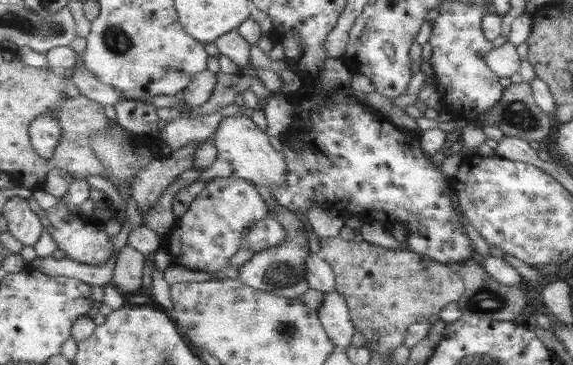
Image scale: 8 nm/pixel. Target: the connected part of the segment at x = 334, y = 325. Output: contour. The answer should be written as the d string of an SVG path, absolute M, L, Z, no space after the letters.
M326 291L325 302L318 311L319 318L336 347L347 349L358 329L351 319L351 309L344 295L338 291Z

